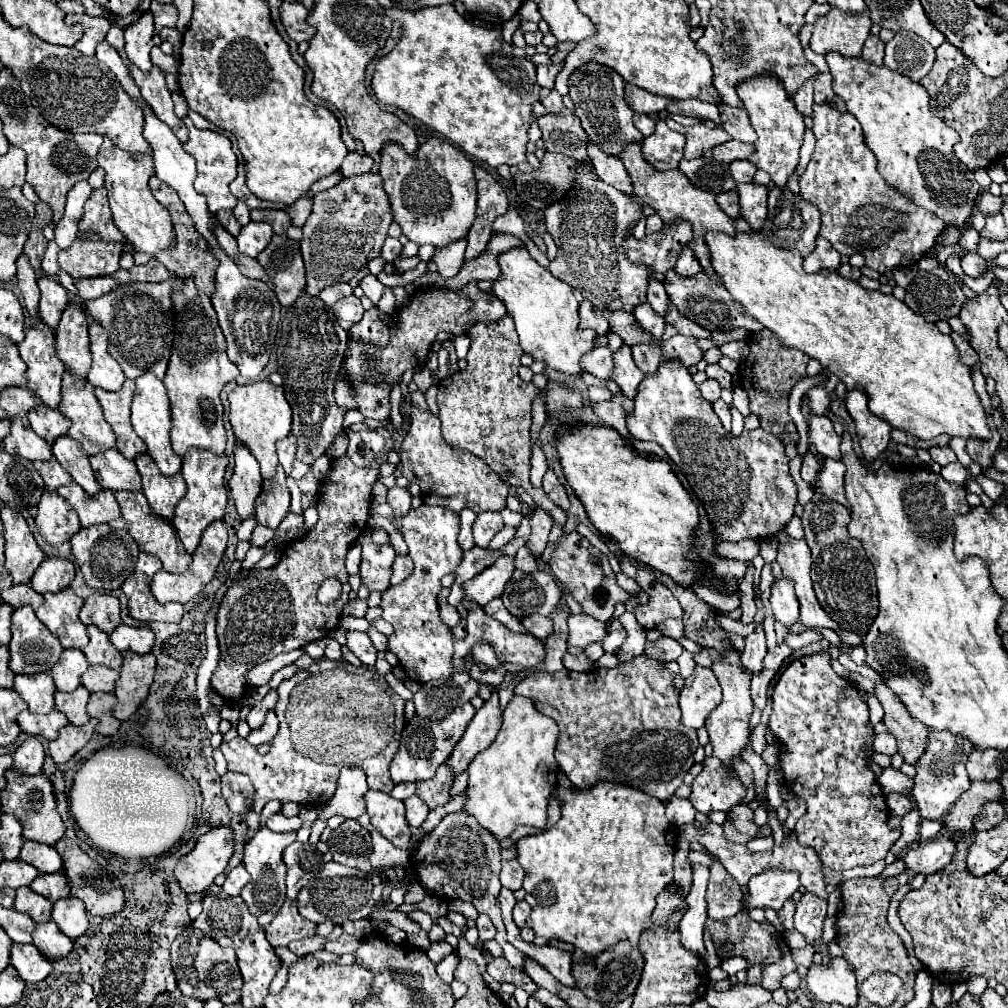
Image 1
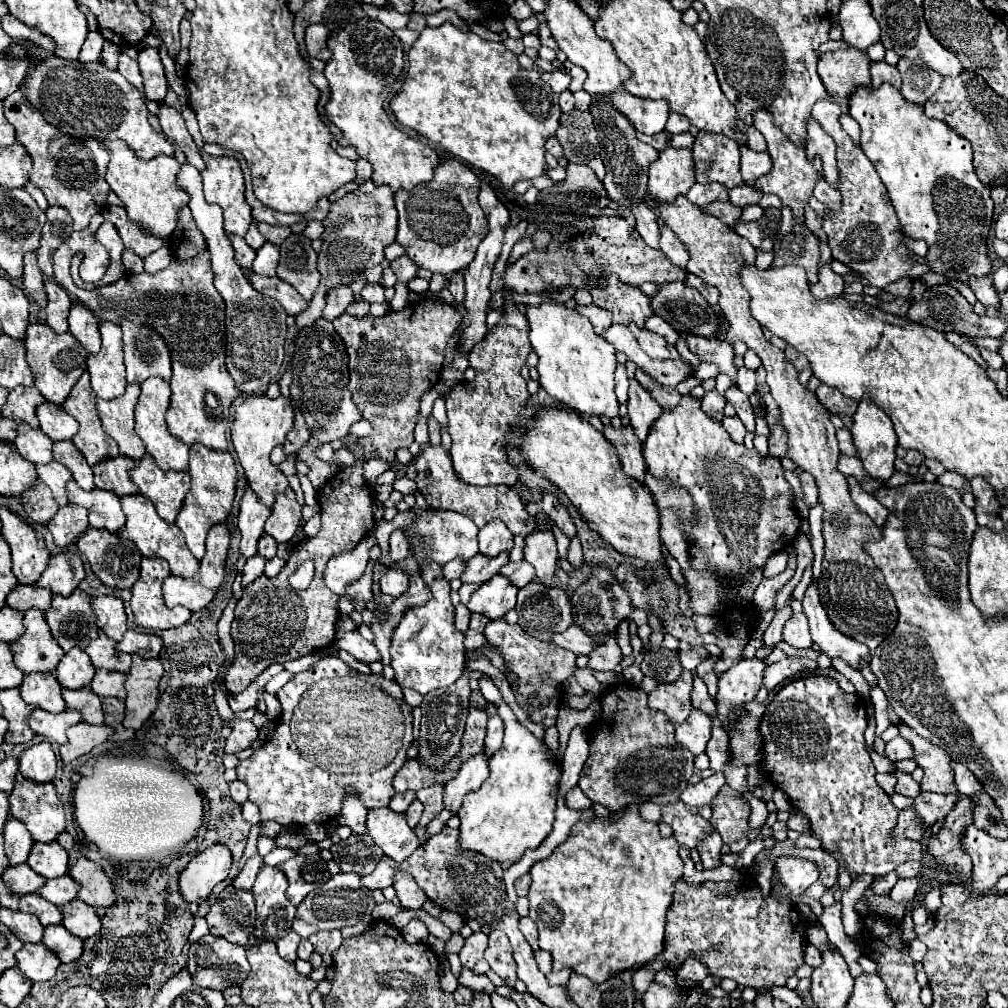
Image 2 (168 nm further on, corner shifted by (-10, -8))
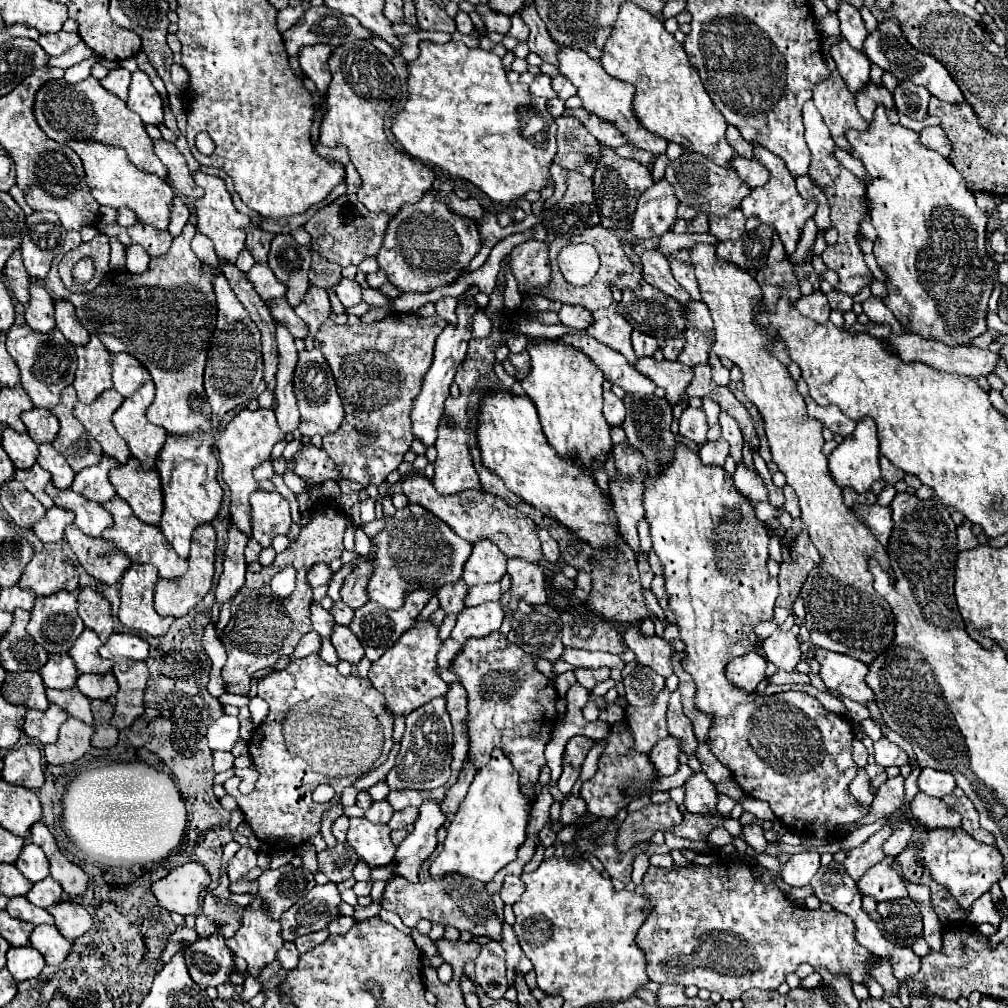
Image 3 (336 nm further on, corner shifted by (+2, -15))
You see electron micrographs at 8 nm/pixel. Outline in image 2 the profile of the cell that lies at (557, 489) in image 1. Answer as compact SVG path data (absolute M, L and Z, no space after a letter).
M543 495L543 499L541 499L541 509L545 511L545 515L551 519L551 521L555 521L555 525L563 531L563 535L567 535L569 539L575 535L575 525L573 525L573 521L571 521L571 517L569 517L569 513L567 513L567 509L553 497L553 495Z

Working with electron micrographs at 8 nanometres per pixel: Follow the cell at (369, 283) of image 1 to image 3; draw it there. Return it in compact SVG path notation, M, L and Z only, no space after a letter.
M343 278L337 286L335 286L335 294L339 296L339 300L341 300L341 304L345 306L345 308L351 308L351 306L355 306L355 304L359 304L361 300L363 300L363 288L359 286L359 282L355 282L355 280L347 280L347 278Z

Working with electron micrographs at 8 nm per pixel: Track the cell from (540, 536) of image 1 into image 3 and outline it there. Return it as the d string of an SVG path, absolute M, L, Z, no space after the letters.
M521 558L507 560L507 570L511 574L511 598L523 598L529 604L547 602L547 578L539 564L529 564Z

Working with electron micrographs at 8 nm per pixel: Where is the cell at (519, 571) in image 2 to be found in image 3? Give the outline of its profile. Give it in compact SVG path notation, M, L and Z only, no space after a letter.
M477 584L469 588L465 606L477 606L483 602L497 602L501 598L501 584Z

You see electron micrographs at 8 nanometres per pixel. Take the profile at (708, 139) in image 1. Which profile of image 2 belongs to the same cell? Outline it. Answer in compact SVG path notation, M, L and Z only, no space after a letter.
M699 131L693 147L695 181L721 183L727 189L745 185L739 173L739 145L727 137Z

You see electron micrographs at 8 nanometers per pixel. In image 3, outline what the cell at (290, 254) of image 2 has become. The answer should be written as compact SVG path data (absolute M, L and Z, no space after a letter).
M279 234L271 242L269 250L269 268L279 282L287 286L285 298L291 306L297 306L305 292L309 290L307 272L311 266L311 252L305 246L299 246L291 234Z

